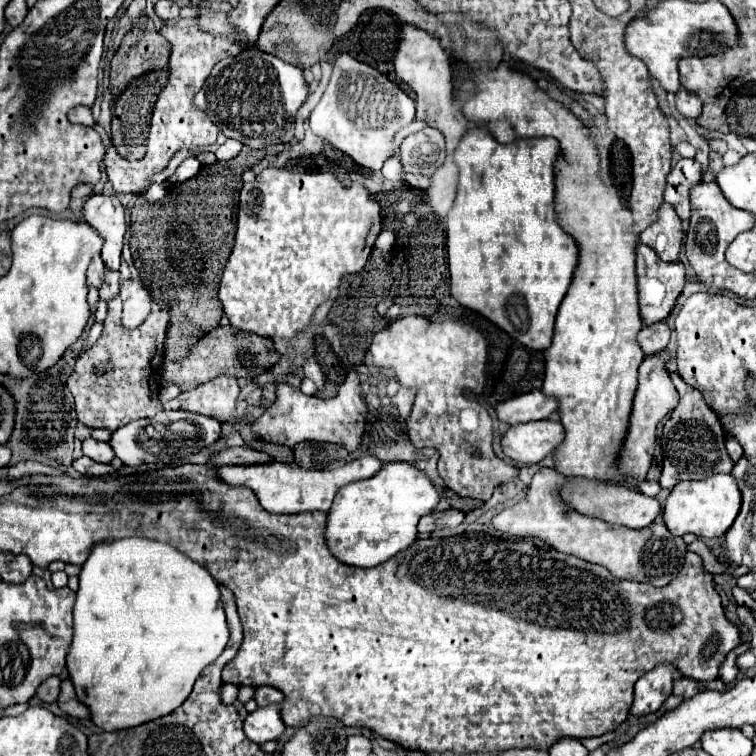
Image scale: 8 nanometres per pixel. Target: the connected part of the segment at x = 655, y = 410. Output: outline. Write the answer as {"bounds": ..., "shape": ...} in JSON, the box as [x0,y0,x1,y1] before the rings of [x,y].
{"bounds":[619,350,679,480],"shape":[[[671,350],[653,354],[653,356],[645,356],[645,360],[639,366],[639,388],[635,394],[635,402],[633,402],[633,412],[631,412],[631,424],[629,424],[629,432],[627,438],[623,442],[623,452],[619,458],[621,464],[621,472],[627,472],[629,476],[643,480],[647,476],[647,470],[651,466],[653,460],[653,450],[655,450],[655,428],[657,424],[679,404],[679,394],[669,378],[669,370],[667,370],[667,360],[673,358]]]}

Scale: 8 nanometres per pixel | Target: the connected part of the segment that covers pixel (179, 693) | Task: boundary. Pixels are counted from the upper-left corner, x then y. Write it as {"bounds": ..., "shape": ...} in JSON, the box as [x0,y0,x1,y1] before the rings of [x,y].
{"bounds":[67,538,229,732],"shape":[[[123,538],[123,540],[103,542],[91,550],[91,554],[79,574],[79,590],[77,590],[73,618],[75,618],[73,642],[67,652],[67,670],[69,670],[69,676],[75,686],[75,694],[77,694],[79,702],[85,704],[91,712],[91,722],[107,732],[135,728],[135,726],[151,722],[159,716],[171,714],[175,708],[179,708],[179,704],[183,704],[183,700],[187,700],[187,696],[191,694],[191,688],[193,688],[197,676],[201,674],[201,670],[207,664],[211,664],[225,650],[225,644],[229,640],[229,626],[225,620],[223,602],[219,598],[219,586],[213,580],[213,576],[201,564],[193,562],[191,558],[187,558],[183,552],[175,550],[173,546],[157,542],[157,540],[149,540],[149,538]]]}

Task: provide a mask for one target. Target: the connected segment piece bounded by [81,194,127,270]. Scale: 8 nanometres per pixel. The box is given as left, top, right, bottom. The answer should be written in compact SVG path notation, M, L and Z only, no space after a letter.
M93 194L81 208L83 220L103 236L101 258L107 268L119 270L119 256L123 248L123 234L127 230L125 212L115 196Z

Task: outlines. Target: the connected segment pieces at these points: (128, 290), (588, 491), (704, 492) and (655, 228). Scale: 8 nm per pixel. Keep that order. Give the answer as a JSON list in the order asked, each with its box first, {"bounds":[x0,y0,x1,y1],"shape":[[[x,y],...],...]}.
[{"bounds":[119,280,151,328],"shape":[[[125,280],[119,292],[123,300],[123,326],[137,328],[151,314],[151,294],[139,280]]]},{"bounds":[561,478,661,528],"shape":[[[567,478],[567,482],[561,488],[561,500],[569,504],[571,510],[583,516],[595,516],[609,524],[621,524],[627,528],[645,528],[661,514],[661,506],[655,498],[649,498],[627,486],[619,486],[611,482],[597,482],[597,480],[587,480],[587,478]]]},{"bounds":[663,474,741,538],"shape":[[[715,474],[699,482],[679,482],[665,502],[663,522],[675,536],[693,532],[699,538],[719,538],[731,528],[733,520],[739,514],[739,508],[741,492],[735,484],[735,478],[731,474]]]},{"bounds":[641,204,683,262],"shape":[[[663,204],[659,208],[657,222],[643,230],[641,242],[653,248],[663,262],[679,260],[679,250],[683,244],[683,226],[677,212],[669,204]]]}]

